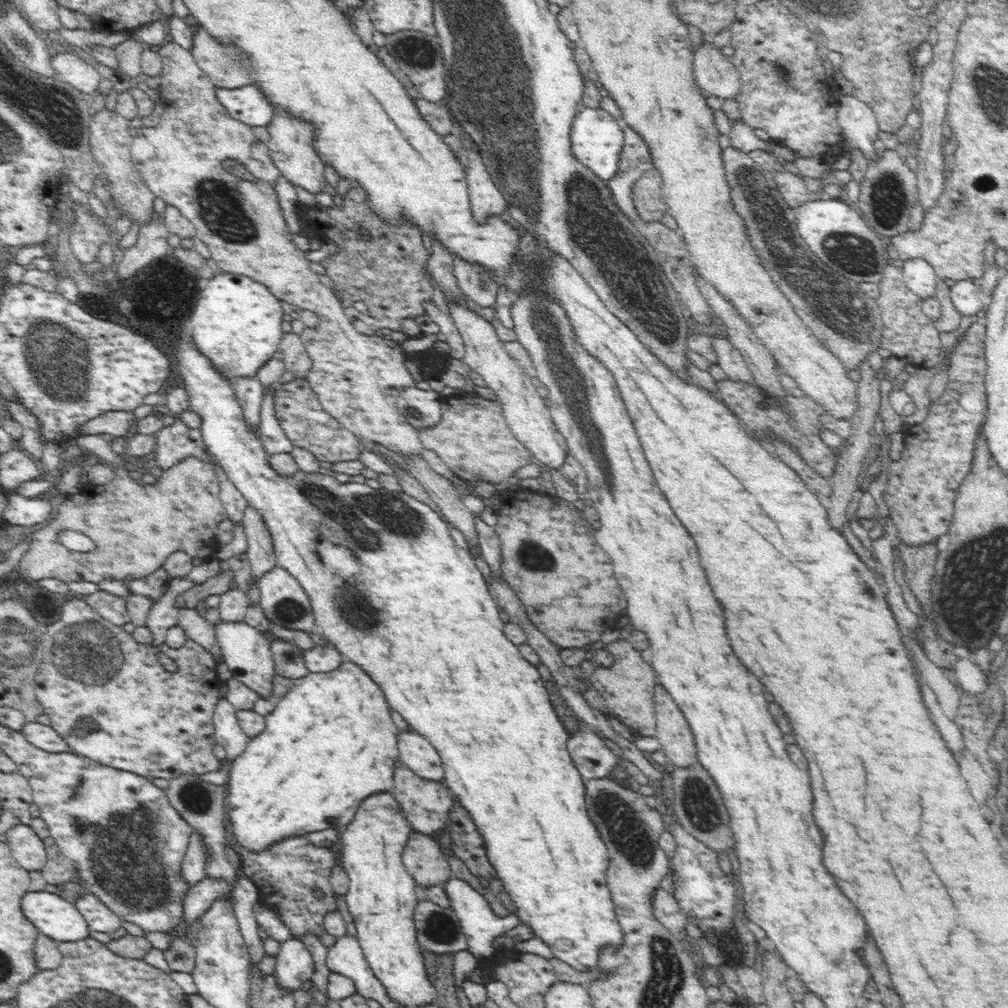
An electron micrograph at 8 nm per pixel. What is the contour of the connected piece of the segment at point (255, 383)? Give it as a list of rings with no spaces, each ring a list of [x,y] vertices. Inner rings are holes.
[[[257,376],[236,377],[233,381],[236,401],[242,407],[244,421],[258,432],[261,408],[264,401],[264,387]]]

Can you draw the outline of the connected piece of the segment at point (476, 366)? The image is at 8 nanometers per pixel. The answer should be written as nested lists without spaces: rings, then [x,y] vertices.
[[[445,298],[450,311],[450,321],[454,322],[466,347],[463,362],[475,370],[486,382],[488,388],[495,392],[495,398],[503,408],[503,415],[510,432],[536,458],[540,464],[552,470],[561,469],[566,463],[569,448],[566,439],[556,428],[550,409],[544,399],[536,393],[536,387],[531,383],[531,377],[514,362],[506,351],[505,343],[498,339],[495,324],[482,318],[480,314],[472,312],[463,304],[457,304]]]

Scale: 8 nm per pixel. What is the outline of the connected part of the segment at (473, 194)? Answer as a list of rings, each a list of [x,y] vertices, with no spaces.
[[[478,152],[467,153],[469,161],[466,171],[470,208],[476,221],[485,222],[488,216],[500,215],[507,208],[507,202],[494,180],[490,177]]]

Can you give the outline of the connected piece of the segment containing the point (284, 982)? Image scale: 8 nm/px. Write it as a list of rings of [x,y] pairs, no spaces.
[[[290,937],[281,942],[273,976],[282,989],[294,992],[311,981],[315,973],[313,959],[301,940]]]

